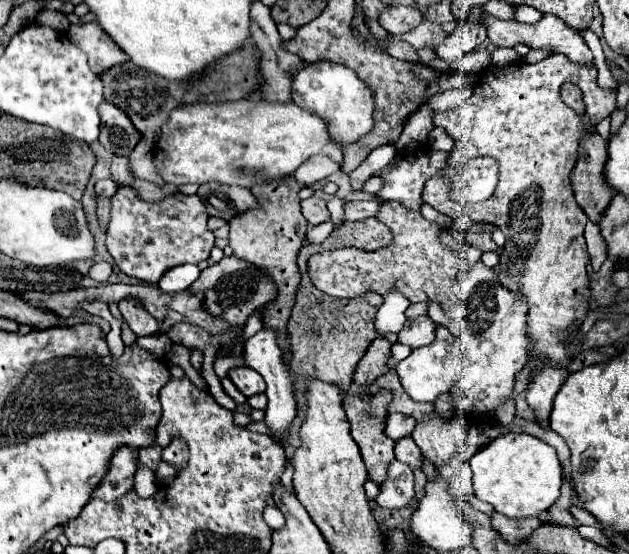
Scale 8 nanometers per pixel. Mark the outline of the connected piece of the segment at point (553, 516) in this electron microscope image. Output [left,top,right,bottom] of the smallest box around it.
[548,474,578,527]

